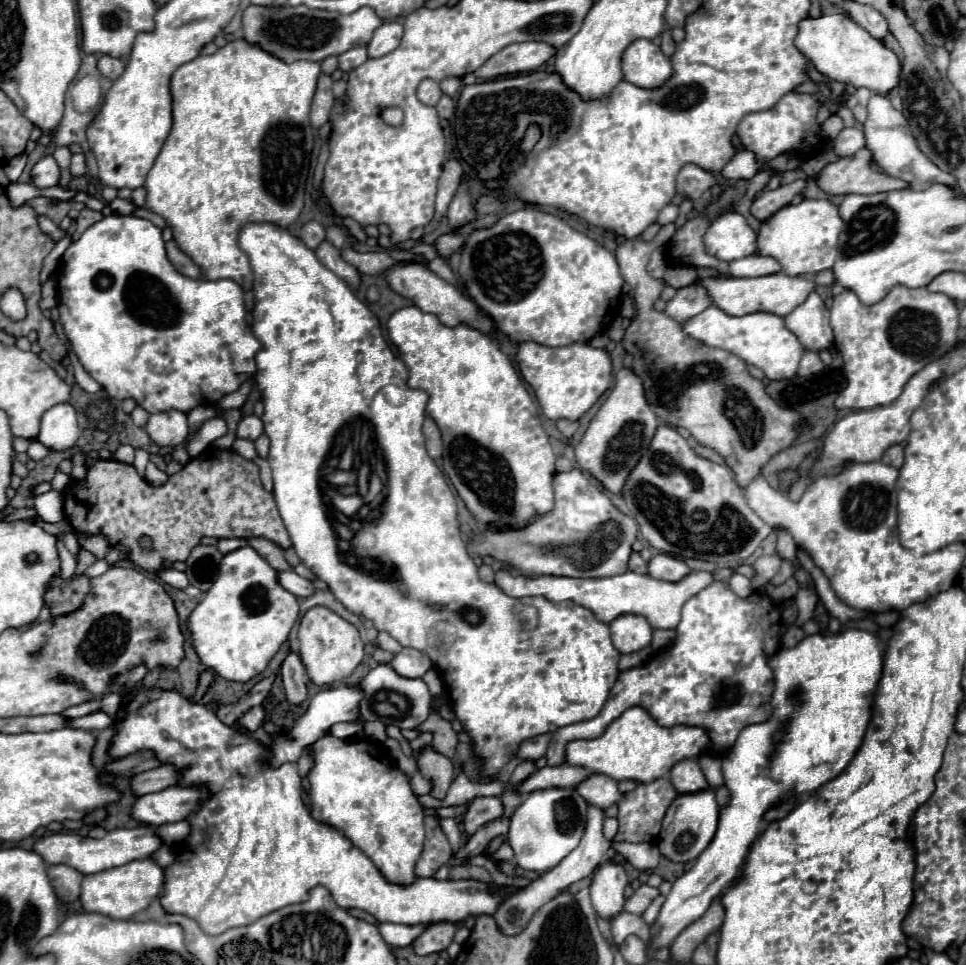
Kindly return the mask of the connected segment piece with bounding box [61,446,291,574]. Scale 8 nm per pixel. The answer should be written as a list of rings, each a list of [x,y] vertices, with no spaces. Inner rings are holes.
[[[207,448],[203,456],[189,460],[177,474],[169,476],[167,484],[153,486],[145,478],[137,474],[131,464],[123,464],[119,460],[97,460],[87,468],[87,476],[83,480],[73,480],[63,492],[63,510],[67,522],[73,526],[77,534],[95,536],[101,534],[107,538],[111,546],[123,546],[127,550],[127,560],[131,560],[137,568],[159,574],[163,572],[163,562],[185,562],[195,546],[201,544],[201,538],[253,538],[261,536],[267,538],[281,548],[291,546],[291,538],[287,528],[279,516],[275,506],[273,494],[267,492],[259,478],[259,468],[251,462],[241,458],[233,450],[221,448]],[[141,536],[149,536],[153,540],[153,550],[143,552],[137,544]]]

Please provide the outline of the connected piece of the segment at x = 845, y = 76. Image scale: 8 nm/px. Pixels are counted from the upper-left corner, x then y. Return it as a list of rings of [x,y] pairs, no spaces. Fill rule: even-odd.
[[[831,14],[821,18],[805,18],[799,24],[799,34],[795,46],[803,56],[807,56],[815,68],[829,76],[831,80],[853,84],[855,88],[865,86],[877,94],[889,94],[899,86],[901,62],[893,50],[889,50],[881,40],[873,38],[865,28],[853,22],[847,14]]]

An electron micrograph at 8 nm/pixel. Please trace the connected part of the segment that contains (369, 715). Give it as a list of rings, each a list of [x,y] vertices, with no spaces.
[[[379,664],[373,668],[361,682],[365,690],[365,698],[361,700],[361,718],[363,720],[383,720],[385,724],[393,724],[403,728],[417,728],[431,714],[433,696],[427,684],[421,678],[403,678],[389,664]]]

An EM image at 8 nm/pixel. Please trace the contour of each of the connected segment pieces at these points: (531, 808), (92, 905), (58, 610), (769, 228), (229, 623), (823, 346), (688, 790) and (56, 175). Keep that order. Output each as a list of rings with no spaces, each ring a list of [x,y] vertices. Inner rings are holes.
[[[547,788],[525,796],[515,810],[507,840],[515,852],[515,862],[523,870],[547,872],[555,868],[581,840],[585,830],[587,802],[573,788]]]
[[[135,860],[119,868],[109,868],[83,878],[81,904],[87,912],[99,912],[113,920],[129,920],[131,916],[149,908],[149,904],[161,894],[165,884],[165,872],[155,860]]]
[[[85,576],[71,578],[69,584],[65,584],[61,578],[55,578],[45,594],[45,602],[51,606],[51,616],[65,614],[71,612],[73,608],[79,608],[87,592],[89,592],[89,578]]]
[[[801,200],[797,204],[787,204],[761,222],[757,250],[761,256],[775,258],[781,264],[781,272],[787,276],[817,274],[833,268],[837,258],[837,238],[843,224],[839,208],[829,200]]]
[[[251,546],[223,556],[221,572],[213,588],[197,604],[189,618],[193,646],[201,662],[225,680],[247,682],[261,674],[289,638],[299,618],[299,598],[281,588],[279,572]]]
[[[817,292],[799,304],[785,318],[785,326],[801,340],[807,350],[821,352],[833,346],[833,332],[829,326],[829,310]]]
[[[683,760],[671,768],[671,782],[679,794],[693,794],[705,790],[709,784],[697,766],[697,760]]]
[[[49,154],[41,162],[35,164],[33,176],[35,176],[33,180],[35,180],[37,188],[51,188],[51,186],[59,184],[59,180],[61,180],[61,168],[59,168],[57,160]]]

